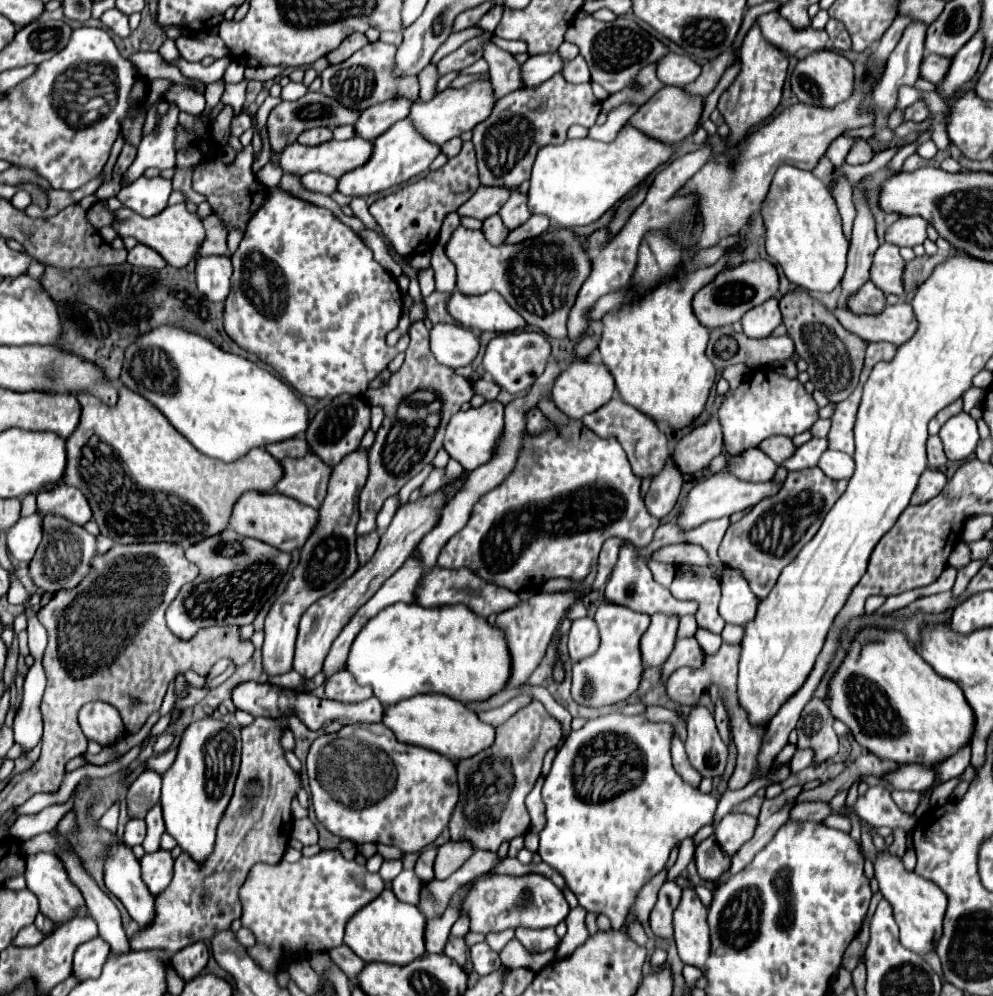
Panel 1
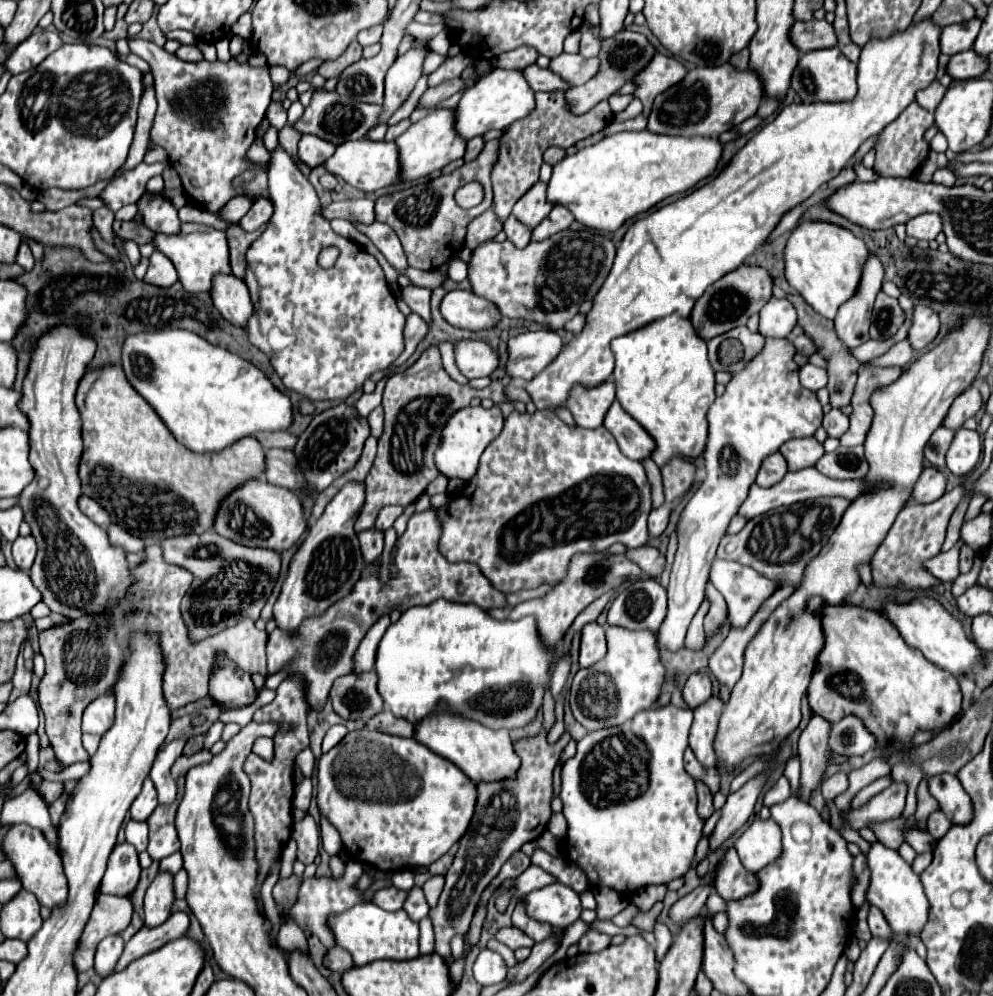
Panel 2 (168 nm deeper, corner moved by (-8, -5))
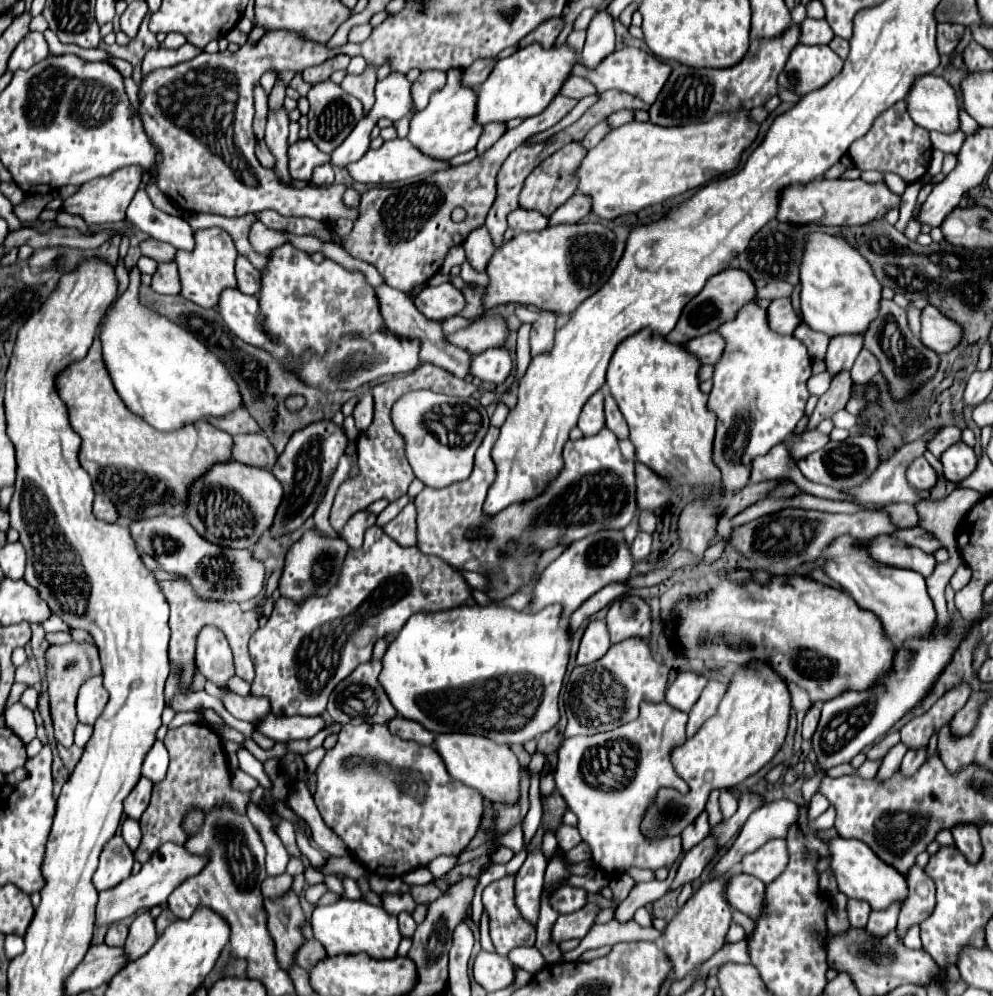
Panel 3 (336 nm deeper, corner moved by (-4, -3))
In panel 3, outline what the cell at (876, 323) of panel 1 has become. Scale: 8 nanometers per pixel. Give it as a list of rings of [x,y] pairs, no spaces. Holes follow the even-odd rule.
[[[928,305],[922,309],[920,341],[936,353],[946,353],[960,341],[960,325],[946,319],[936,307]]]

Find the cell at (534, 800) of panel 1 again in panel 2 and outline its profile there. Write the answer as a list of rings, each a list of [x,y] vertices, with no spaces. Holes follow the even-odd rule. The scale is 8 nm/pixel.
[[[554,813],[554,815],[550,817],[550,821],[548,821],[548,831],[550,831],[554,837],[558,837],[558,839],[562,839],[562,837],[566,835],[566,819],[564,819],[562,813]]]

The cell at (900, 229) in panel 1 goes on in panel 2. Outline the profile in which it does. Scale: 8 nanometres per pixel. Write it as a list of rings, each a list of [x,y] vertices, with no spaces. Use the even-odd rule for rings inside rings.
[[[922,213],[906,223],[906,233],[916,239],[932,241],[942,231],[942,217],[938,213]]]

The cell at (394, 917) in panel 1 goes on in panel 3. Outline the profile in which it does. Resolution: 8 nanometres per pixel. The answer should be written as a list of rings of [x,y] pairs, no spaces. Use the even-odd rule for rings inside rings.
[[[340,899],[334,905],[318,905],[312,913],[312,929],[314,937],[326,947],[328,955],[356,955],[356,953],[366,953],[372,959],[392,959],[396,957],[398,945],[402,941],[400,929],[398,929],[398,917],[388,915],[382,907],[370,905],[362,899],[350,901],[350,899]]]

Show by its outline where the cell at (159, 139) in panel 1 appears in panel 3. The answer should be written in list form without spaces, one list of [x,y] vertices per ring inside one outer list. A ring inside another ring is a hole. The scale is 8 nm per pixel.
[[[122,167],[120,171],[114,171],[112,175],[92,179],[92,181],[80,185],[76,195],[72,195],[72,197],[68,197],[64,201],[64,211],[78,213],[78,215],[84,217],[86,223],[92,223],[92,225],[118,223],[118,221],[122,221],[126,217],[126,209],[128,209],[134,193],[140,187],[144,173],[146,173],[144,167]]]

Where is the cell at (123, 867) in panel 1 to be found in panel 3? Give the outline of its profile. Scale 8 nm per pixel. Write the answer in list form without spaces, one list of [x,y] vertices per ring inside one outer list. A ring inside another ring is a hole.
[[[114,835],[102,855],[100,855],[100,865],[94,873],[94,887],[98,891],[106,891],[122,883],[124,879],[130,877],[132,873],[132,863],[134,863],[134,851],[124,843],[120,835]]]

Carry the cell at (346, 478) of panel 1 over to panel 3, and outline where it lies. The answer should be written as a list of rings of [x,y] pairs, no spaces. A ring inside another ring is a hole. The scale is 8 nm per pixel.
[[[316,527],[308,529],[286,553],[284,561],[284,571],[278,583],[278,591],[282,597],[294,601],[294,603],[304,603],[304,599],[312,595],[326,595],[340,579],[340,571],[344,565],[344,559],[348,555],[350,547],[344,543],[344,537],[326,537],[324,533],[316,531]]]

